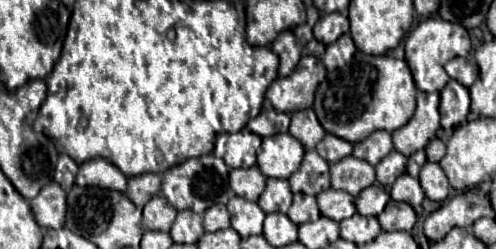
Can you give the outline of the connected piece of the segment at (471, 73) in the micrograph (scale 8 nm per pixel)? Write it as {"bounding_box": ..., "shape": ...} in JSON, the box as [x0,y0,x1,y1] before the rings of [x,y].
{"bounding_box":[446,58,478,86],"shape":[[[453,58],[446,64],[446,72],[464,86],[472,86],[472,82],[478,78],[478,66],[468,58]]]}

